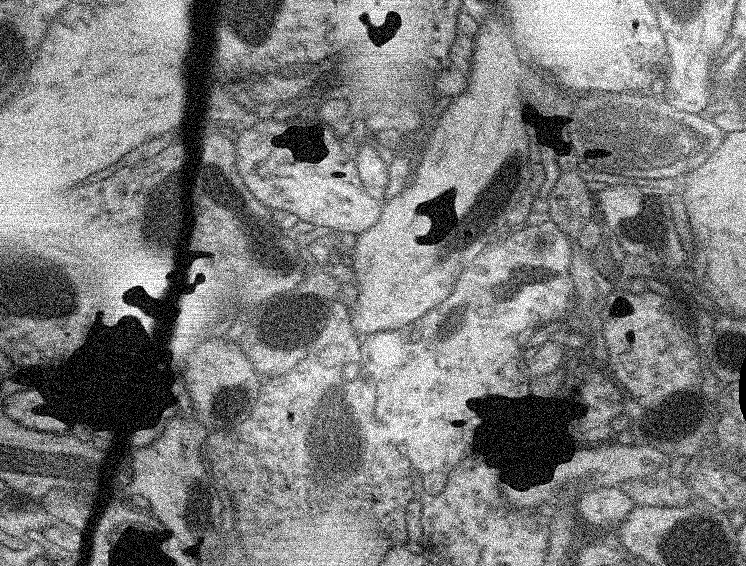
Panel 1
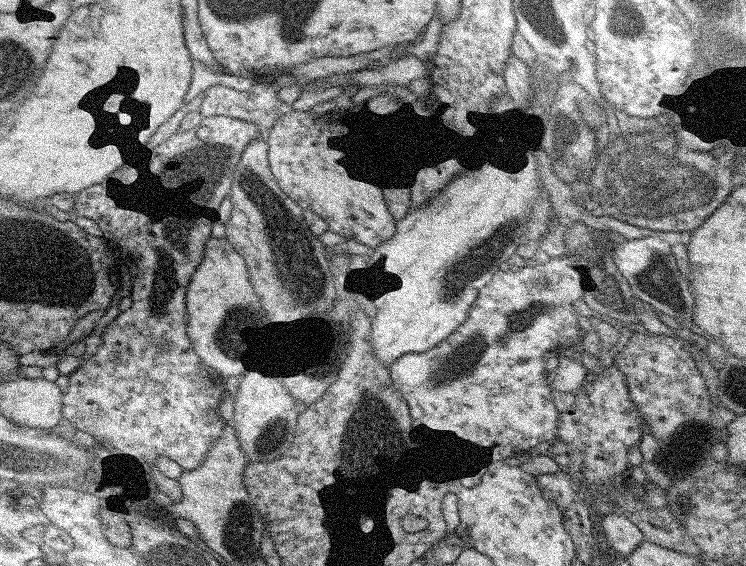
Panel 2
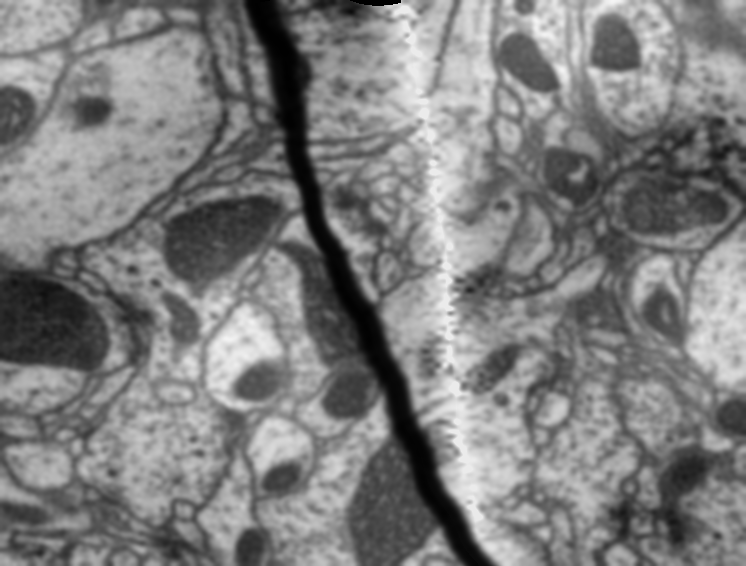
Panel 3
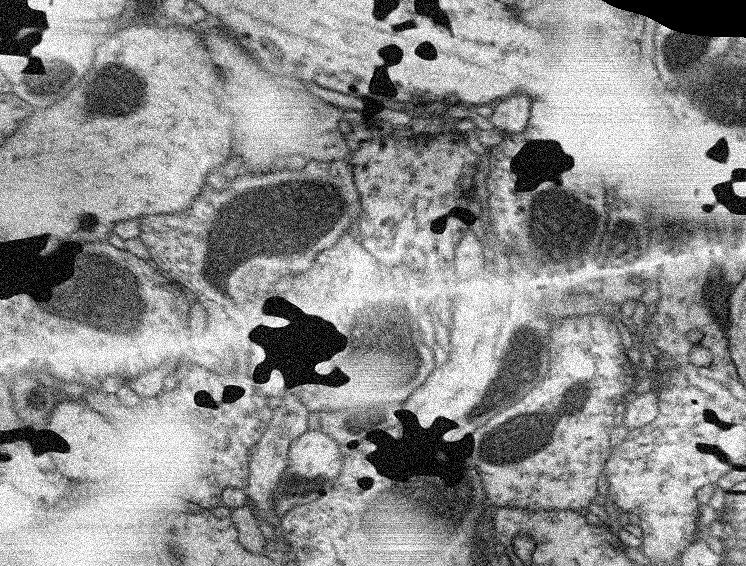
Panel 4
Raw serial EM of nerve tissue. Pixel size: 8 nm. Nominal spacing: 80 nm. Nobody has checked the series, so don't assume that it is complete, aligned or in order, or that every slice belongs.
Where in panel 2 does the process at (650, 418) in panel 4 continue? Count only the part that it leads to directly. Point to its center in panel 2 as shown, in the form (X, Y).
(570, 374)

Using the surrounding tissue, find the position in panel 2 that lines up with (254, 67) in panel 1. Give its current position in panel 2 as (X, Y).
(295, 67)

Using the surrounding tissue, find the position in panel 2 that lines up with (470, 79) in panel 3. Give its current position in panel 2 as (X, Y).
(488, 24)

